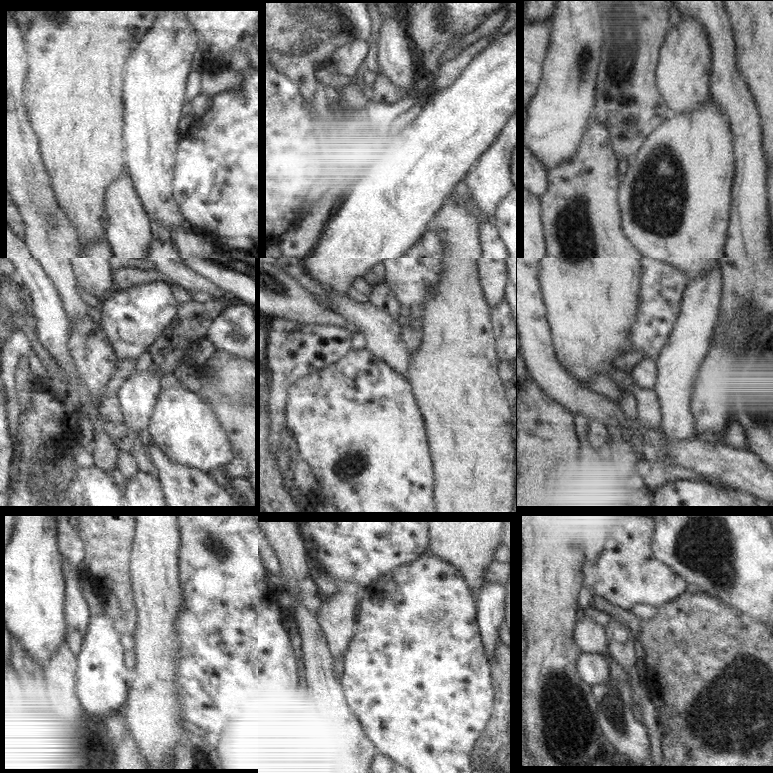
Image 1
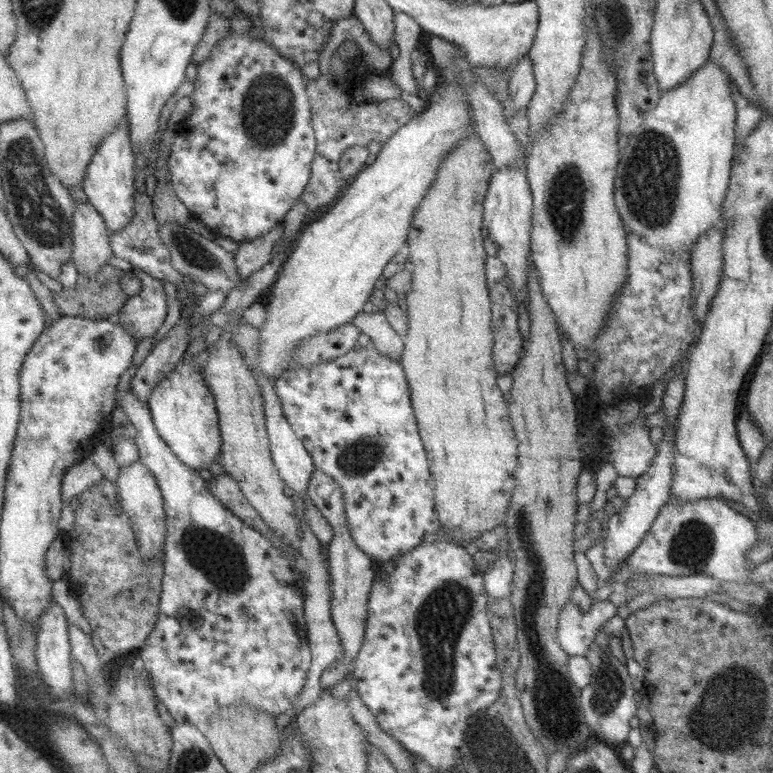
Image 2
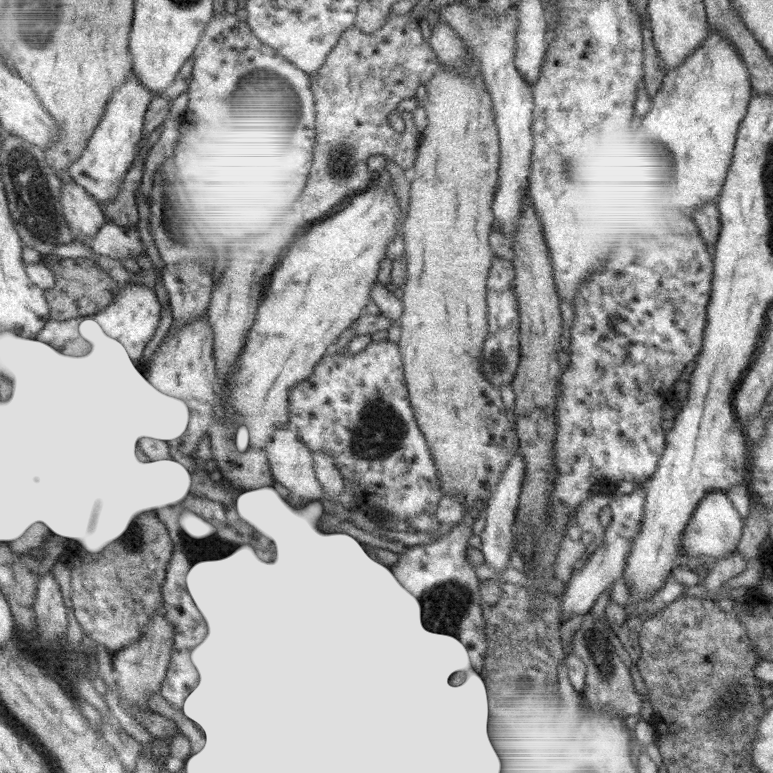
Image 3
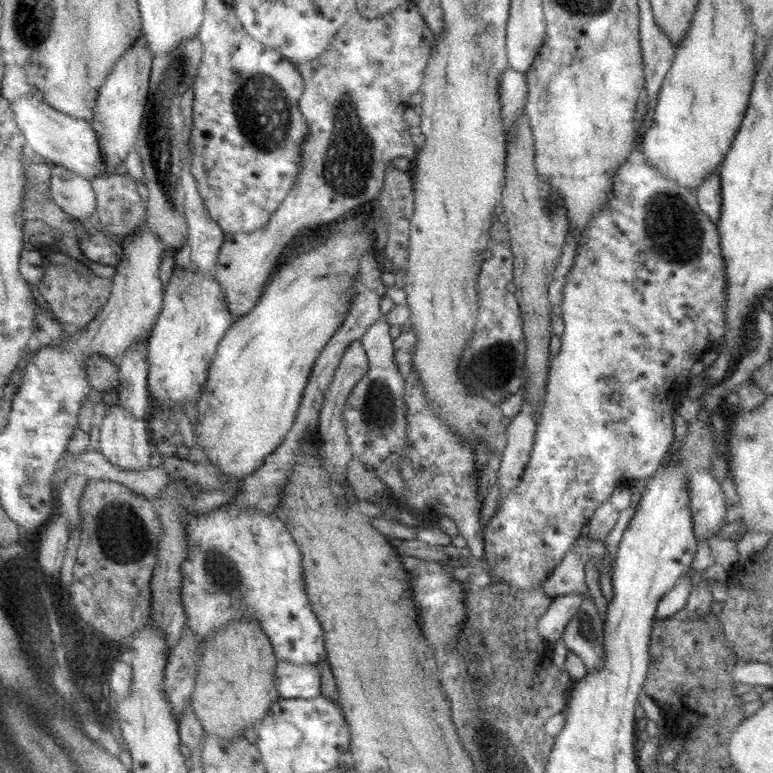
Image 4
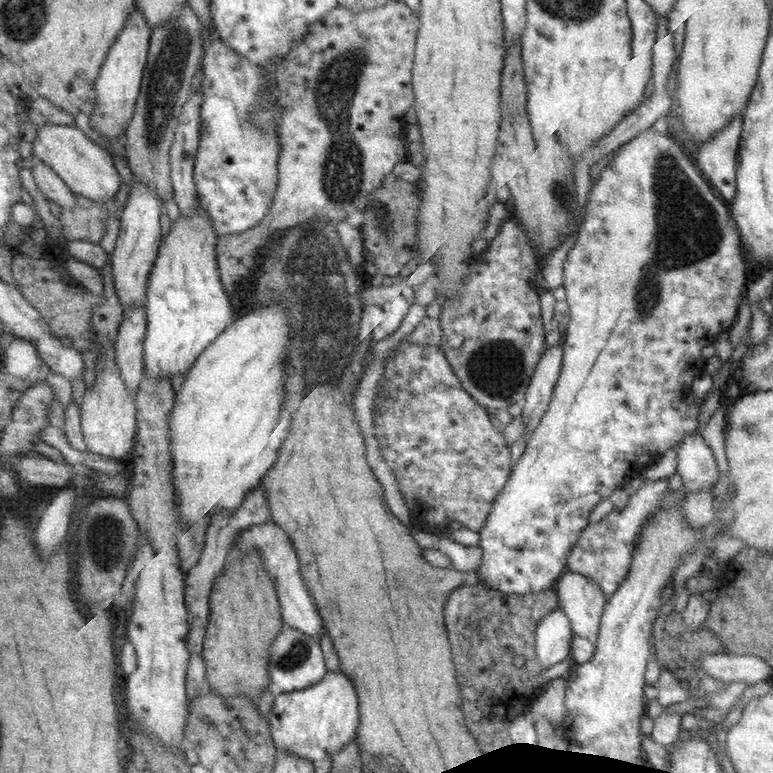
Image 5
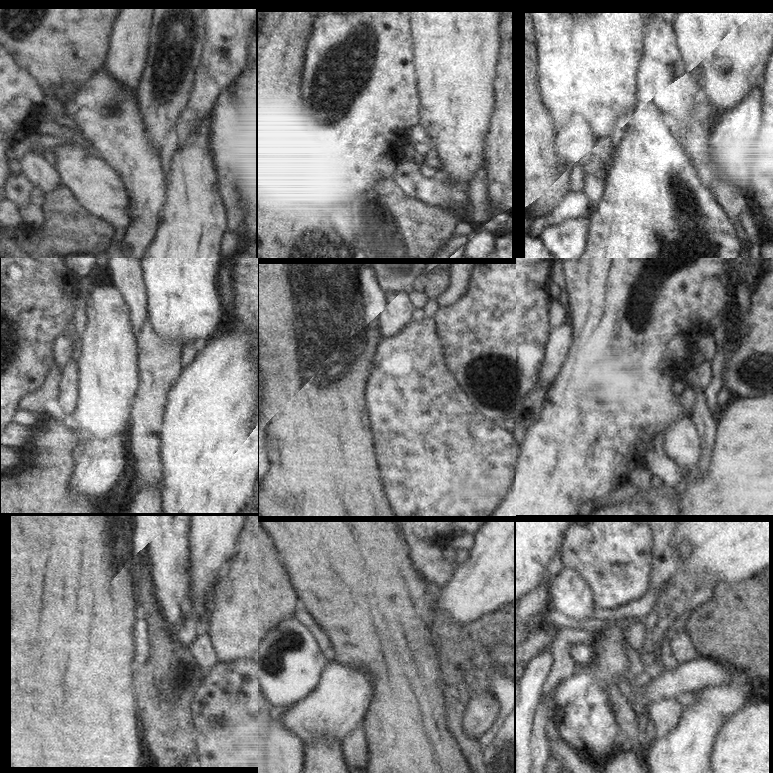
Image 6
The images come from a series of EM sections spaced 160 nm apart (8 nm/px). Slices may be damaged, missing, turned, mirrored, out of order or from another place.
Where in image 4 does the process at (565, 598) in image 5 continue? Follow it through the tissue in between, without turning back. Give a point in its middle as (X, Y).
(584, 635)

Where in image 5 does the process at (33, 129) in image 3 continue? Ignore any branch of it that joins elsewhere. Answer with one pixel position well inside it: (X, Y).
(86, 169)

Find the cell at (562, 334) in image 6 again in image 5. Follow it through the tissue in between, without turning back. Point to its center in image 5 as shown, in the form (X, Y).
(539, 392)

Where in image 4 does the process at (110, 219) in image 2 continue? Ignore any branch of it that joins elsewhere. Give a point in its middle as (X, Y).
(119, 110)

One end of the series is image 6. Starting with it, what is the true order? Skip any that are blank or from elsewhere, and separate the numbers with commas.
6, 5, 4, 3, 2, 1

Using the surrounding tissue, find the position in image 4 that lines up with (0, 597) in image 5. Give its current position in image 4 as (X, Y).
(9, 589)

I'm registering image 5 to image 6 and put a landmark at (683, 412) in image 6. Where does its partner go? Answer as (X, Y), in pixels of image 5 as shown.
(686, 412)

